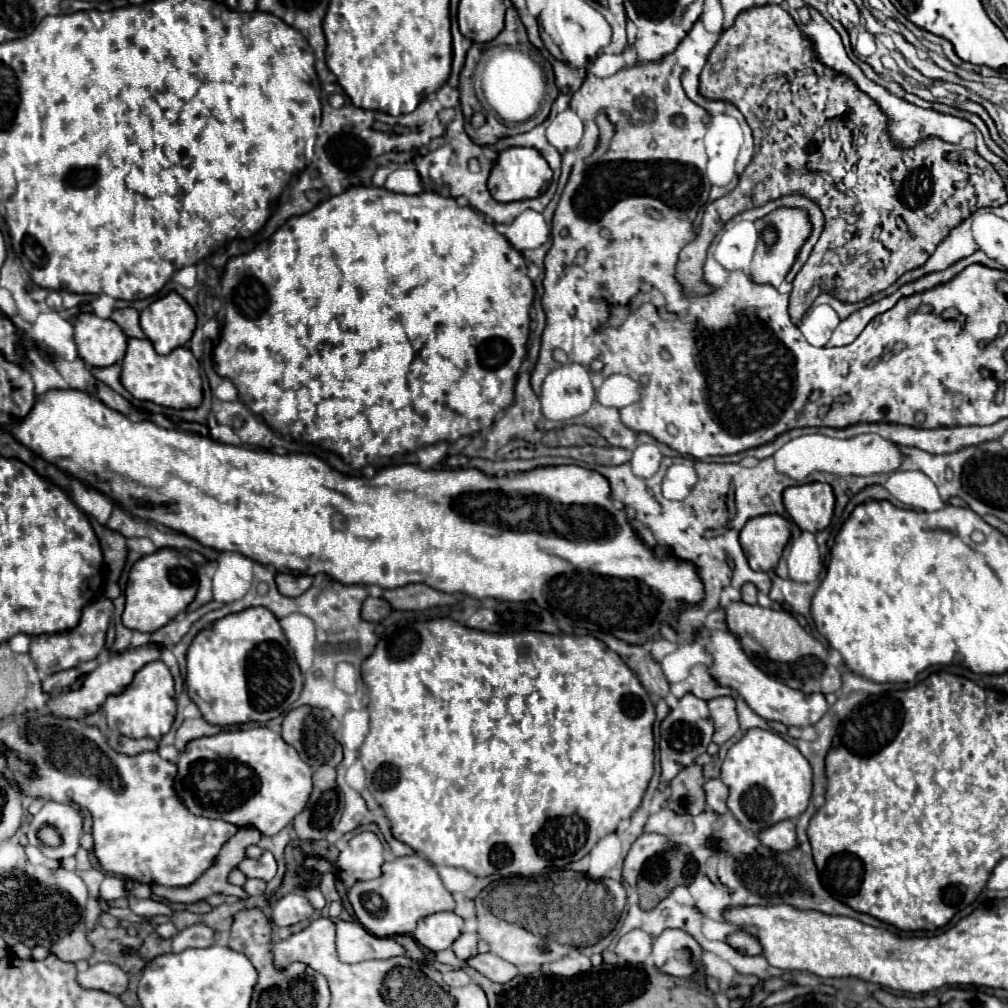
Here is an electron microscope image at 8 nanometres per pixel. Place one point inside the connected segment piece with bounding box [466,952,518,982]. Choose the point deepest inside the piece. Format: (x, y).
(496, 969)

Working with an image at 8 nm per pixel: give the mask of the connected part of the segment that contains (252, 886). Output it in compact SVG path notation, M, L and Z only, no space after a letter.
M248 880L244 884L244 892L248 896L260 896L260 894L264 894L264 890L266 890L266 882L264 880Z

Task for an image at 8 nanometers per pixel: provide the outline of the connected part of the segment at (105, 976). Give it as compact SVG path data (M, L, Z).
M102 962L102 964L90 966L84 972L78 972L78 982L84 988L104 990L114 996L120 996L128 988L128 974L116 964Z

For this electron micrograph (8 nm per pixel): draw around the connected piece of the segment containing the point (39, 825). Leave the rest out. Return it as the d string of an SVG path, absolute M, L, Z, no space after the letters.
M46 802L32 818L28 840L44 856L62 860L74 856L82 838L82 816L70 804Z

